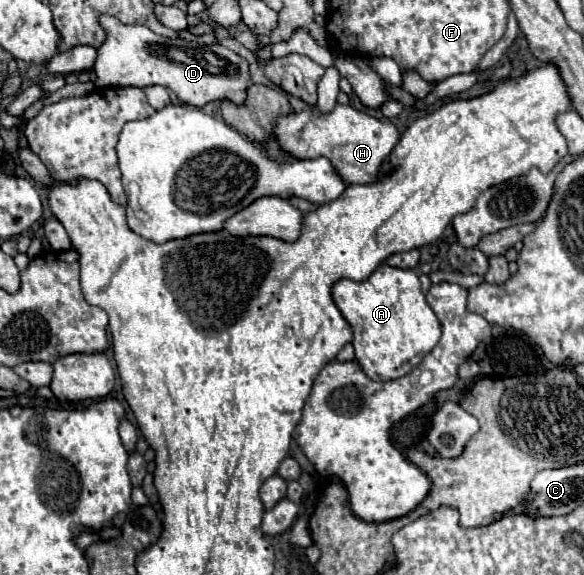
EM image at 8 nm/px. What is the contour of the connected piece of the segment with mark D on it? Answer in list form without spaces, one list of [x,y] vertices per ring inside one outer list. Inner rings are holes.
[[[101,16],[101,26],[107,32],[105,44],[99,48],[95,60],[97,86],[137,86],[145,88],[159,84],[171,88],[175,96],[189,106],[205,106],[213,100],[231,100],[233,104],[245,104],[247,88],[251,86],[249,64],[233,50],[213,44],[187,42],[183,38],[171,40],[151,32],[147,26],[125,26],[113,16]]]

